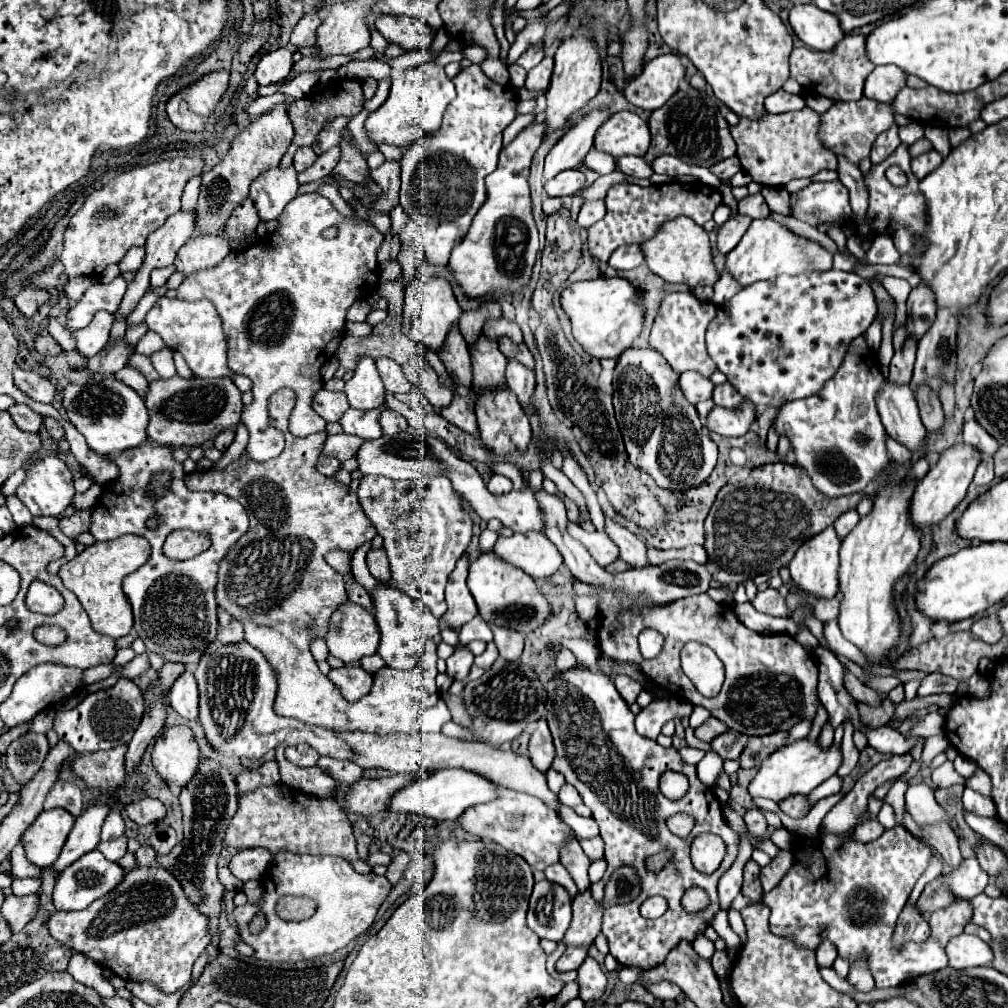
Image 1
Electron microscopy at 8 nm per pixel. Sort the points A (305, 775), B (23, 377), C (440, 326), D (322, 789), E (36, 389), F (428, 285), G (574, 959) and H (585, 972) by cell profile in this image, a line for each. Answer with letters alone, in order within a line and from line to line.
A D
B E
C F
G
H

